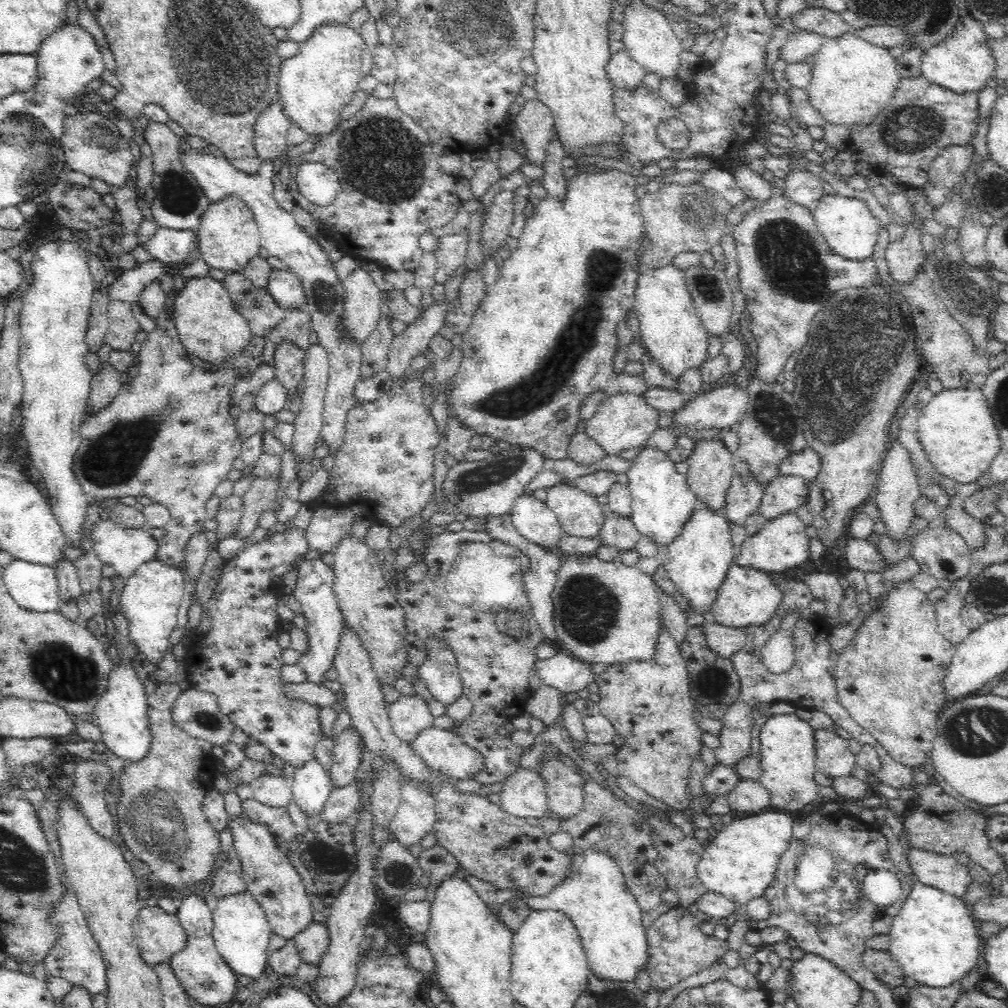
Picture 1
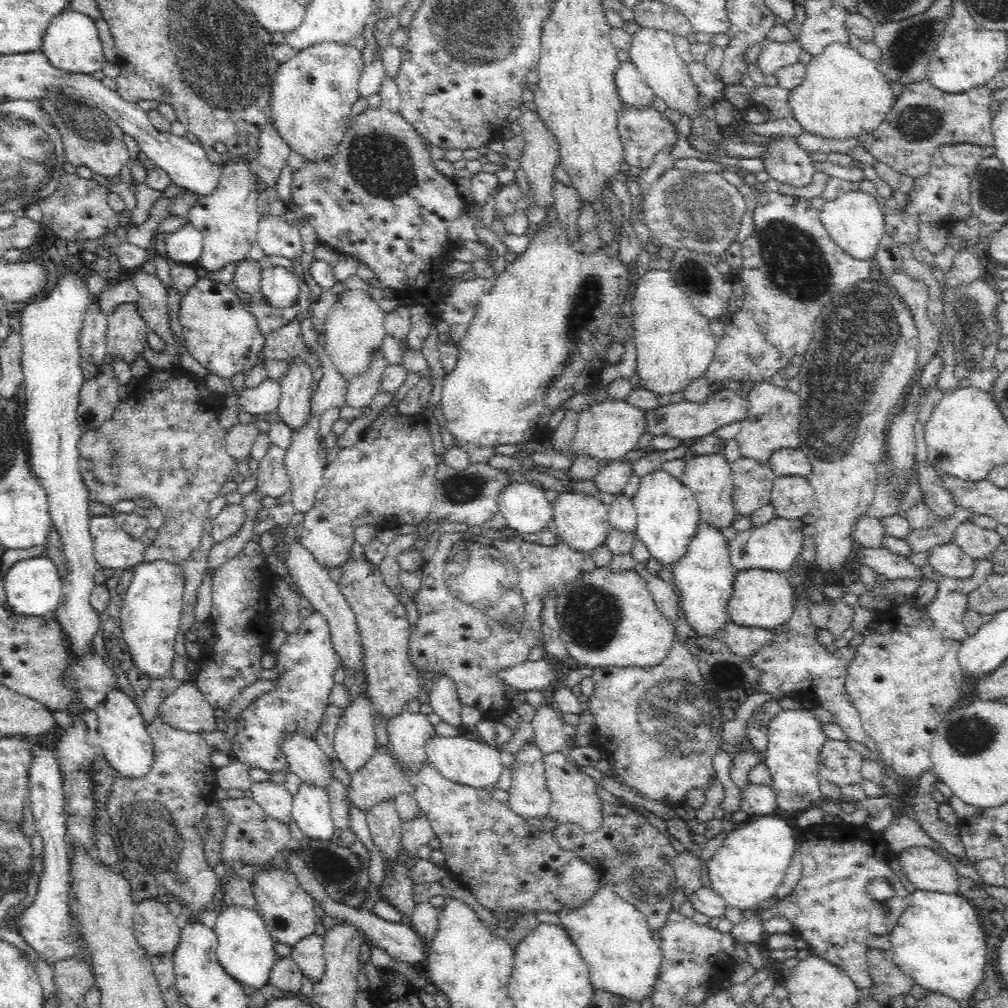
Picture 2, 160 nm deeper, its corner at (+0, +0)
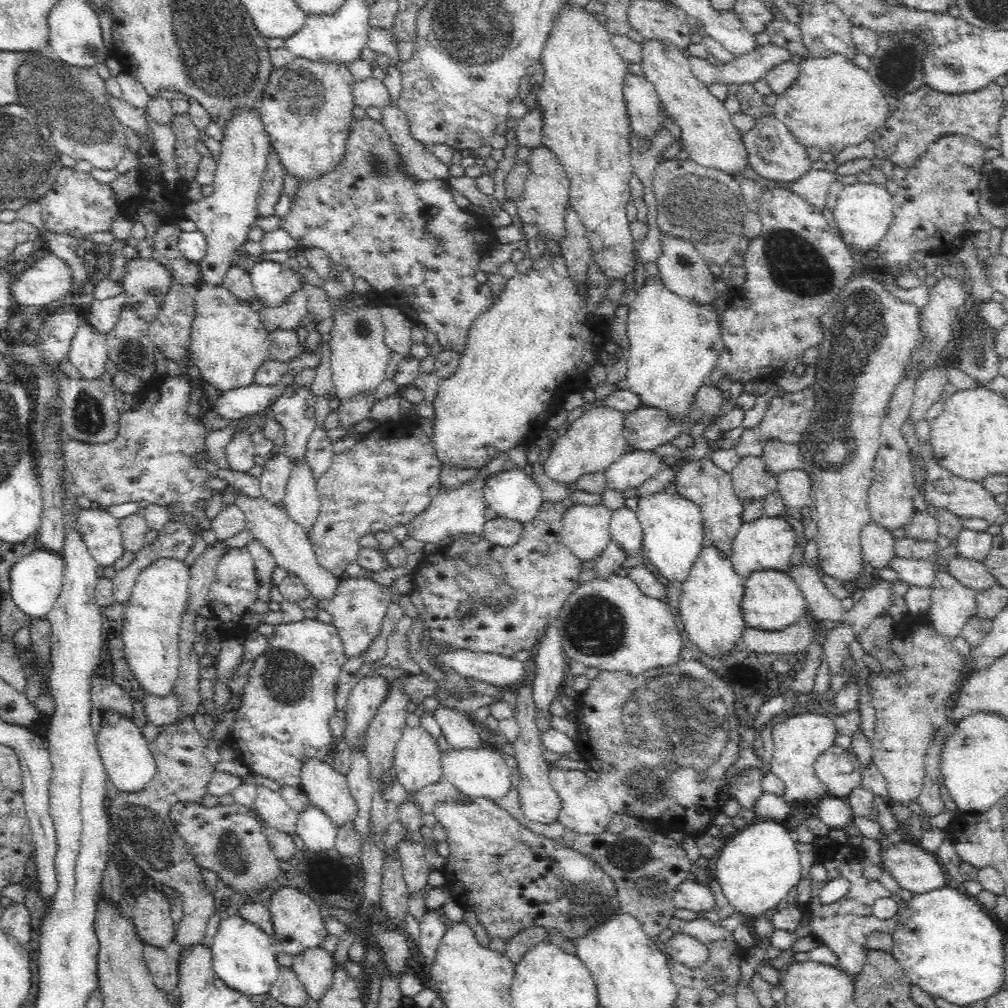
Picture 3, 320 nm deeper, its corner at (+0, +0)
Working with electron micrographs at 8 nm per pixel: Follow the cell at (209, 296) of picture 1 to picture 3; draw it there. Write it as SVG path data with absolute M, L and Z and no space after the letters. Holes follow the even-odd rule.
M202 281L202 283L197 287L196 294L193 296L193 319L191 322L190 340L191 346L189 348L188 356L193 361L195 366L198 366L201 378L203 378L203 381L206 384L211 384L221 392L233 390L234 388L242 388L244 386L250 386L250 384L253 384L256 370L269 355L268 332L259 319L259 311L254 311L251 307L249 307L249 304L240 302L240 299L238 299L238 297L236 297L236 295L234 295L230 289L224 287L223 284L211 285Z

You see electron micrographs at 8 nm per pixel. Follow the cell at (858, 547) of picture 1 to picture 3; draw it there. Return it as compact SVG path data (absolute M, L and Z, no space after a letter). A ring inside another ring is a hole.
M894 555L886 567L890 568L892 572L896 572L898 581L920 588L932 587L936 571L946 571L941 562L932 559L900 558L898 555Z

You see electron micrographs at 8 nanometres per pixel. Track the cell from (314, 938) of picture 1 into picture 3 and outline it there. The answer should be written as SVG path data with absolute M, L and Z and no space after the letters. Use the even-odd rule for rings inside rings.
M322 946L305 948L293 956L294 972L299 981L305 986L307 996L317 1001L329 989L333 977L333 954L329 954Z

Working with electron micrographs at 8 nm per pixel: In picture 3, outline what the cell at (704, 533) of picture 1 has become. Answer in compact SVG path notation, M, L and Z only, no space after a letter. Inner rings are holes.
M705 540L701 546L700 552L692 561L688 576L679 584L679 587L681 591L679 604L681 621L690 639L698 646L698 649L708 656L718 656L729 651L739 642L740 635L746 628L739 607L744 589L743 580L733 569L730 556L726 555L726 553L722 553L722 549L718 549L714 543Z

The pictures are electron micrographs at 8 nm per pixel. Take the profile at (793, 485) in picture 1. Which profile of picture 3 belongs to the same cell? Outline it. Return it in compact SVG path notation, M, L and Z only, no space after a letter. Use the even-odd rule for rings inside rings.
M787 470L777 477L778 494L782 496L785 507L793 515L798 515L812 502L810 477L802 470Z

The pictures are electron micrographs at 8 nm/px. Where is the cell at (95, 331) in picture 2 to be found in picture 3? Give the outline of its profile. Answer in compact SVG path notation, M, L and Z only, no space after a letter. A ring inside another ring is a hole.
M90 322L81 324L68 352L68 360L76 367L81 379L100 378L108 359L107 334L98 331Z

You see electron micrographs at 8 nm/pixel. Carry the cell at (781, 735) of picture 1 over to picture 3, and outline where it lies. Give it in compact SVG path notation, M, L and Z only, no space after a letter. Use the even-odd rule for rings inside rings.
M811 710L802 713L791 713L791 716L772 726L773 755L769 763L771 771L784 783L784 792L781 794L783 801L791 805L792 802L818 802L830 796L826 785L818 778L815 771L816 759L830 745L834 744L836 738L836 725L833 719L823 714L814 713Z

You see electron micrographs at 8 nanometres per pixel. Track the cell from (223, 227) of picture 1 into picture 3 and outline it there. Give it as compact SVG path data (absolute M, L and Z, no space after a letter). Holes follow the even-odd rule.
M259 109L252 112L236 110L220 140L220 155L211 185L214 187L212 196L203 197L196 202L185 201L182 205L186 218L192 220L205 236L205 253L197 265L201 270L202 281L208 284L223 284L224 277L232 266L234 254L248 241L248 232L256 223L256 218L259 218L256 202L269 151L269 139L264 131Z

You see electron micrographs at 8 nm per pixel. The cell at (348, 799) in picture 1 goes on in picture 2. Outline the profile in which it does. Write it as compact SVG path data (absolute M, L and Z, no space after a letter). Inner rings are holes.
M378 745L370 760L350 775L346 786L347 808L358 808L360 812L365 812L378 801L392 799L404 792L411 796L410 783L395 769L385 747Z

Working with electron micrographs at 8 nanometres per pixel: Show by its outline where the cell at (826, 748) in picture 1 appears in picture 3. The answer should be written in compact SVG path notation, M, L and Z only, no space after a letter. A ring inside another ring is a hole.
M834 743L816 759L818 778L830 790L830 796L848 797L861 786L862 764L853 749Z

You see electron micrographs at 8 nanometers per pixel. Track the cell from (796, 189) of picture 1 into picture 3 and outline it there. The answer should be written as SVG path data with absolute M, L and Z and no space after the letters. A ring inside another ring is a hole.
M764 116L764 118L756 120L754 126L743 133L742 140L748 166L766 180L794 182L810 170L812 158L808 154L807 146L800 143L794 133L776 116Z

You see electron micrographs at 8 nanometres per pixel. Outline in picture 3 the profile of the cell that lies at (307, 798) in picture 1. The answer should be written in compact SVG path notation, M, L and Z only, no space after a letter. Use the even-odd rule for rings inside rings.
M309 803L297 814L296 834L310 851L330 850L335 847L338 826L324 813L322 807Z

